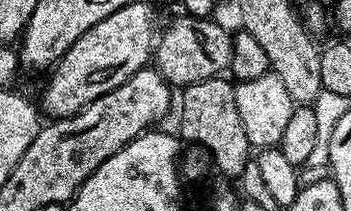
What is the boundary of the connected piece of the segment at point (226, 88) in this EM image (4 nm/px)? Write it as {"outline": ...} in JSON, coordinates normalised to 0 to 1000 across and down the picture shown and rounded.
{"outline":[[[624,355],[581,374],[556,403],[533,403],[516,441],[521,630],[516,645],[533,673],[567,668],[610,739],[610,763],[635,825],[687,829],[715,739],[718,692],[695,583],[684,564],[684,526],[672,526],[667,403],[641,360]]]}

